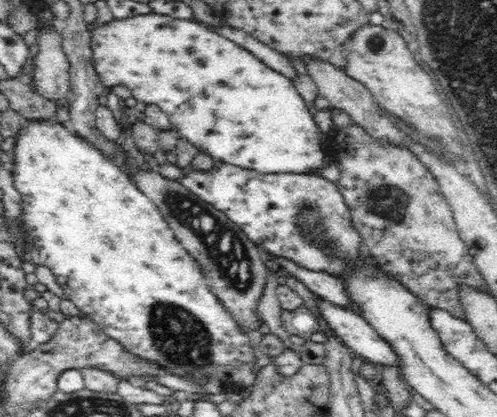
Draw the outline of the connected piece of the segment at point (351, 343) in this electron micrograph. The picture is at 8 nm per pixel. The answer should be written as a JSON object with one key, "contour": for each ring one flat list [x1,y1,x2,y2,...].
{"contour":[[313,295,313,301,318,307,319,316,326,321,332,334,351,351,362,355,379,367,398,367,398,356,392,350,391,344,382,339,379,332,363,316,350,309,329,303,320,296]]}

